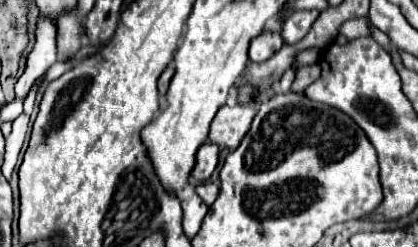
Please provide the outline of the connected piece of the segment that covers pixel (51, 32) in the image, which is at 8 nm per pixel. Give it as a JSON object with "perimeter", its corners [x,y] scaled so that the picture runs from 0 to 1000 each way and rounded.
{"perimeter":[[[96,73],[91,121],[86,121],[86,178],[81,178],[77,211],[67,219],[62,283],[38,340],[38,405],[67,389],[81,324],[91,308],[100,308],[134,251],[134,227],[139,227],[139,211],[134,211],[134,113],[124,105],[120,81]]]}

